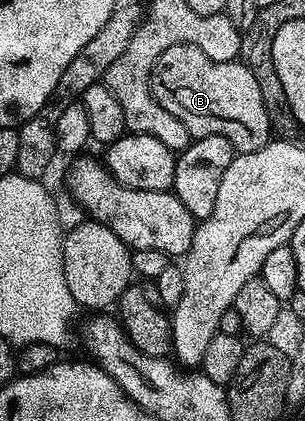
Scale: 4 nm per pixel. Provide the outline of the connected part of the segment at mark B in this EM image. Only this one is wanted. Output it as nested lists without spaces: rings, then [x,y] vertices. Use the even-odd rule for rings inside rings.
[[[194,44],[174,46],[161,52],[157,60],[155,71],[151,74],[151,94],[156,103],[173,116],[177,116],[177,120],[181,120],[181,124],[185,124],[193,136],[225,136],[240,154],[257,152],[257,148],[272,141],[269,113],[266,111],[265,101],[261,98],[260,85],[249,67],[239,60],[218,62],[205,56],[205,52],[201,52],[201,48]]]

